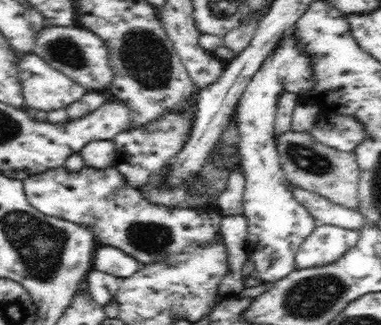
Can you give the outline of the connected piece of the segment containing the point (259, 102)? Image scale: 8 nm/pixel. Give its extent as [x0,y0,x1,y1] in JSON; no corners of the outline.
[236,32,318,283]

